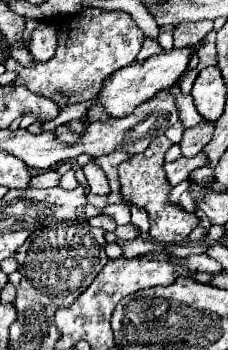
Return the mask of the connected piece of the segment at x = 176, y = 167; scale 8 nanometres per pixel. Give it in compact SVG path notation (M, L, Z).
M202 153L202 155L196 155L196 157L192 157L192 159L180 157L178 161L166 163L164 169L166 169L166 175L168 175L170 185L174 187L174 185L182 183L184 179L188 179L188 175L190 175L194 169L200 169L200 167L204 167L204 165L208 165L208 157Z

